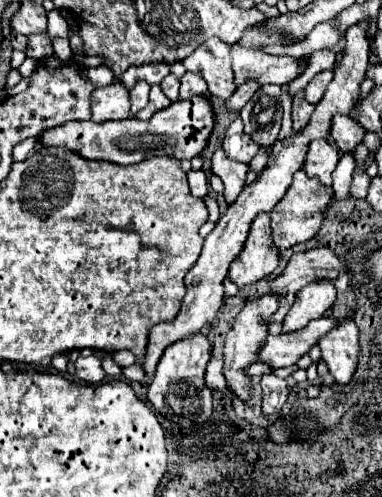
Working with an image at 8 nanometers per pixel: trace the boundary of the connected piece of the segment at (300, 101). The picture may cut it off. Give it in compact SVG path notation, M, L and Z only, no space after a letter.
M304 89L298 91L292 99L292 121L293 131L299 132L308 123L310 115L314 111L314 105L310 105L306 99L304 99Z

